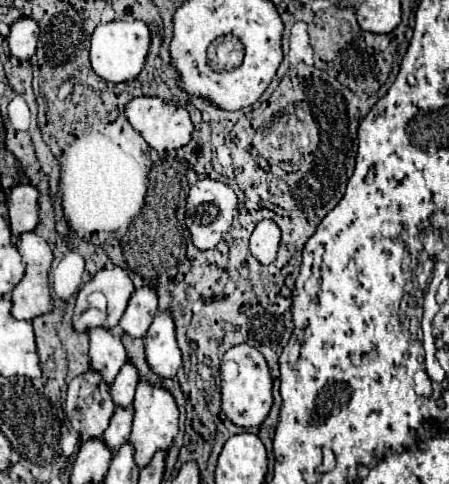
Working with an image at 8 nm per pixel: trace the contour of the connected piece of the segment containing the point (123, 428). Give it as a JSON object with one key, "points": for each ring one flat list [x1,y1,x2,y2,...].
{"points":[[118,407,110,419,108,429,104,431,104,441,110,445,112,451,118,451,122,443,130,439,130,421,134,417,132,407]]}

